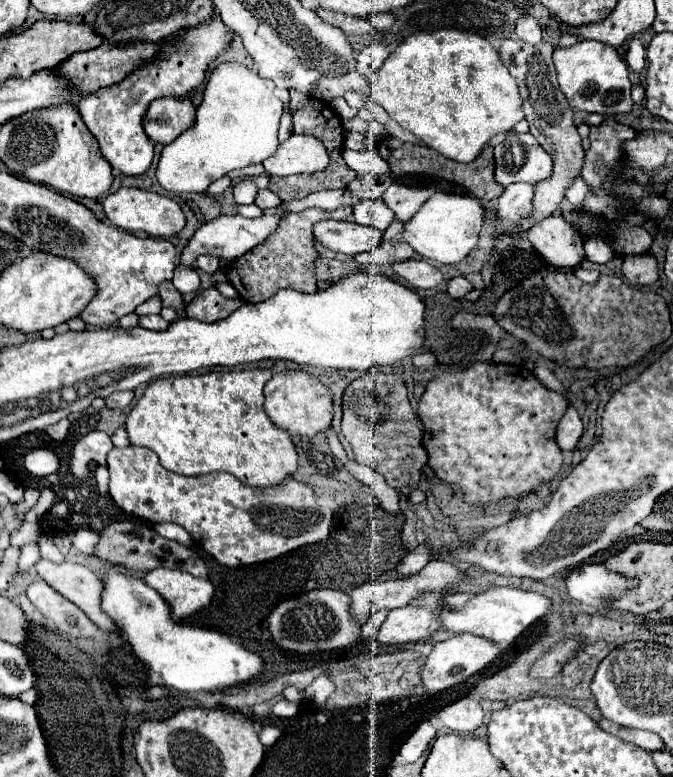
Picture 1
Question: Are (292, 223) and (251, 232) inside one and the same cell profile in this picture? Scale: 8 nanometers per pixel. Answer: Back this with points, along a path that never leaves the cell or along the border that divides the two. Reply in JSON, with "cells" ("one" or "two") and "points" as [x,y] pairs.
{"cells":"two","points":[[267,235],[273,233],[276,230],[276,225],[278,225],[279,218]]}

